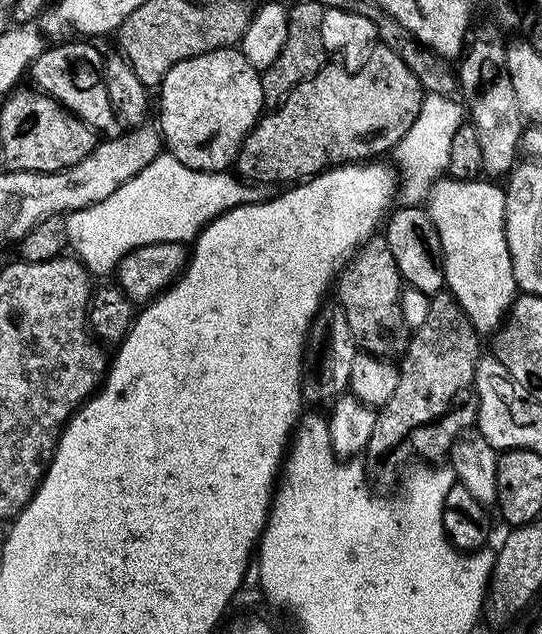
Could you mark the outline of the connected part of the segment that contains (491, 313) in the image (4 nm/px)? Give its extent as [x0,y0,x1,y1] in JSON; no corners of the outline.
[428,175,518,335]

